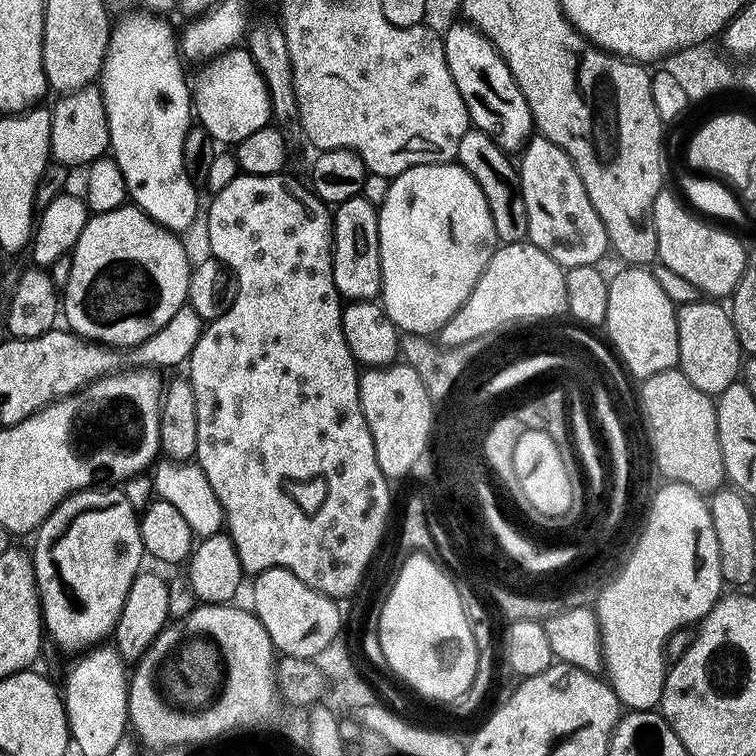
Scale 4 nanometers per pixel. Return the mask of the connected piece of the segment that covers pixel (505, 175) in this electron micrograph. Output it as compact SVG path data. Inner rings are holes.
M469 127L466 134L462 134L462 142L458 142L458 154L455 163L461 164L465 170L482 186L482 194L486 194L486 202L490 206L490 218L494 218L494 230L496 238L500 244L518 244L527 241L528 238L528 219L526 218L526 202L520 196L520 181L515 167L508 168L506 154L486 134L481 128Z

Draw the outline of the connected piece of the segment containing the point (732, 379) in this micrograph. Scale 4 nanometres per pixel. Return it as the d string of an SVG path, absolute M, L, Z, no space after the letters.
M703 298L694 304L679 305L676 313L678 322L678 350L680 351L681 372L698 386L698 390L709 396L719 397L732 384L737 383L741 375L742 353L740 343L734 334L732 318L727 307L720 302Z

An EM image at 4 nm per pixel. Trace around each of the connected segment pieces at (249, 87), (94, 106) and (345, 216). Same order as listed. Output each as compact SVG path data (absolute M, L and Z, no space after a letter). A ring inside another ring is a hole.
M245 47L229 48L213 57L203 68L205 69L202 74L194 82L193 109L199 125L209 132L213 140L220 144L226 142L228 146L232 146L239 143L242 138L246 138L247 135L254 134L255 130L269 125L272 117L269 91L266 90L265 80Z
M89 86L63 93L57 100L60 101L51 105L51 159L64 164L69 170L83 169L105 155L110 148L110 130L106 122L106 106L102 102L102 94L99 87Z
M361 194L335 205L336 217L330 220L332 237L332 277L345 301L375 301L380 295L380 243L378 208Z

